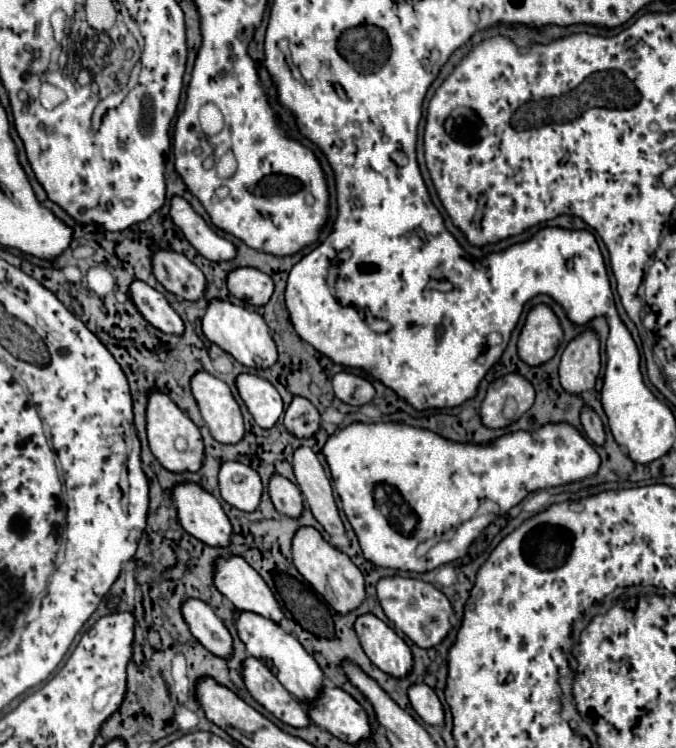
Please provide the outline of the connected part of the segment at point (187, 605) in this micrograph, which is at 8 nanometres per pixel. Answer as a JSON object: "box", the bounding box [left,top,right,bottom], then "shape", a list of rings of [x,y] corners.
{"box":[181,600,231,658],"shape":[[[185,600],[181,604],[181,614],[191,630],[191,634],[215,656],[227,658],[231,654],[231,634],[203,600]]]}

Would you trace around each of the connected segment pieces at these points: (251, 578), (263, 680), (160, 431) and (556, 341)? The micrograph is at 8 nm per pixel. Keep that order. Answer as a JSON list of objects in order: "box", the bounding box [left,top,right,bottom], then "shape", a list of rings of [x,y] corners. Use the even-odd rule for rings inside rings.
[{"box":[213,556,283,622],"shape":[[[241,556],[217,558],[213,564],[213,582],[237,610],[257,612],[273,622],[281,622],[283,612],[265,580]]]},{"box":[241,656,309,728],"shape":[[[247,656],[241,666],[245,688],[267,712],[295,728],[309,724],[303,704],[299,704],[299,700],[295,700],[295,696],[291,696],[283,688],[283,684],[271,674],[271,670],[261,660]]]},{"box":[147,388,203,472],"shape":[[[151,388],[147,394],[147,440],[149,440],[149,448],[153,452],[153,456],[171,472],[195,472],[201,468],[203,462],[203,440],[201,440],[201,432],[199,428],[191,422],[189,416],[185,416],[179,406],[163,392]],[[177,438],[185,438],[187,440],[187,448],[183,452],[179,452],[175,448],[175,440]]]},{"box":[517,304,563,366],"shape":[[[539,304],[529,310],[525,326],[521,330],[517,348],[523,362],[539,366],[551,360],[563,340],[563,330],[559,318],[545,304]]]}]

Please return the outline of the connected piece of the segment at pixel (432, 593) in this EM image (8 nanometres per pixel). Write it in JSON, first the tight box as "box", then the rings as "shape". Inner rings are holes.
{"box":[377,574,453,648],"shape":[[[397,574],[381,578],[377,582],[377,600],[385,616],[421,648],[437,646],[451,630],[449,616],[453,614],[453,608],[447,596],[429,582],[423,582],[419,578],[403,578]]]}

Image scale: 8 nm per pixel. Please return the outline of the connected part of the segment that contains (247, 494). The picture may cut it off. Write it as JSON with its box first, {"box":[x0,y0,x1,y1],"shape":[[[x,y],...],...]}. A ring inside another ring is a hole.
{"box":[219,462,263,512],"shape":[[[223,462],[219,468],[219,490],[221,498],[231,506],[253,512],[261,502],[263,484],[259,474],[241,462]]]}

